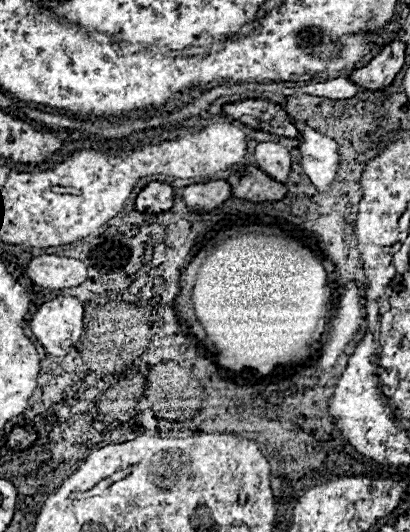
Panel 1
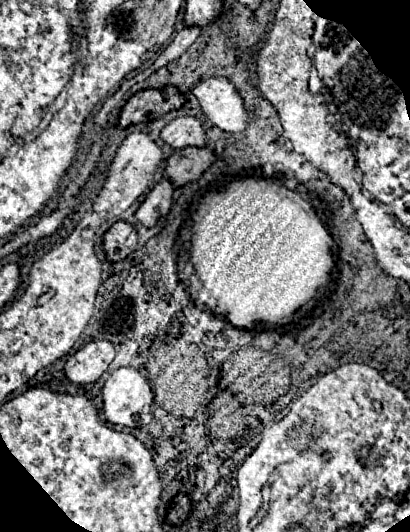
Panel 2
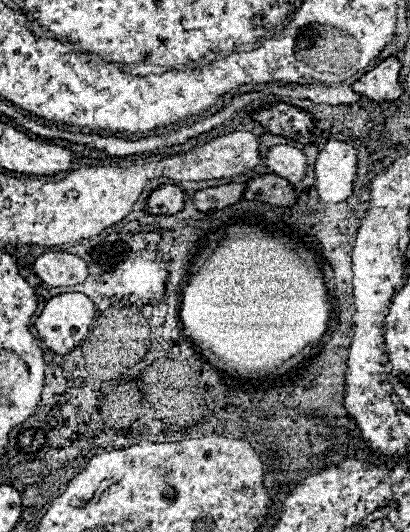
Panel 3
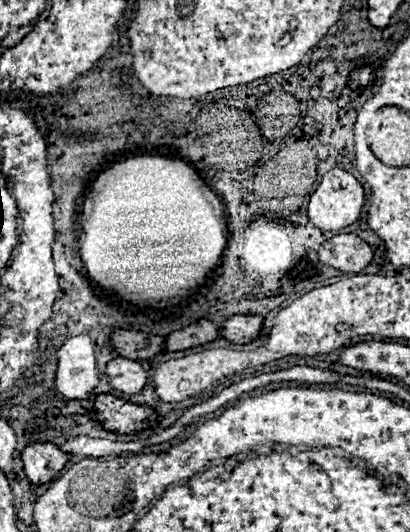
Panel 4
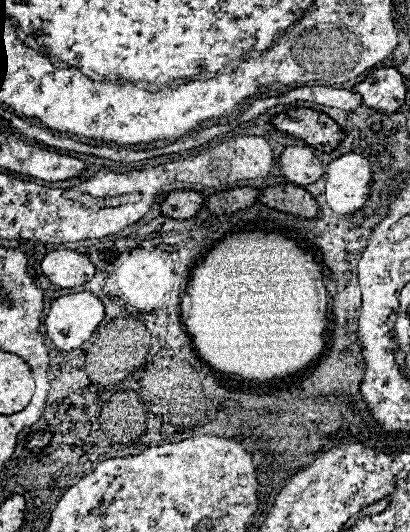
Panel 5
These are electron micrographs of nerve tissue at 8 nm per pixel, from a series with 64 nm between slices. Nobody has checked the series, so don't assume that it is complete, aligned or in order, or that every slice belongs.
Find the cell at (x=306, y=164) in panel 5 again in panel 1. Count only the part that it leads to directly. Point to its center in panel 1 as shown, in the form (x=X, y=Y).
(x=275, y=159)

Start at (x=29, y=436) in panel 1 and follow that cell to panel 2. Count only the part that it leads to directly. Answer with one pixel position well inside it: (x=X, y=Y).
(x=179, y=511)

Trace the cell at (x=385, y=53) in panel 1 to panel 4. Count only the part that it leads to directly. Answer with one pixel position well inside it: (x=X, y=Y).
(x=41, y=460)

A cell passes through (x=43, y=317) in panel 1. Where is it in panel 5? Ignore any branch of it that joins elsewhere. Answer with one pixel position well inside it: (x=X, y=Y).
(x=73, y=319)

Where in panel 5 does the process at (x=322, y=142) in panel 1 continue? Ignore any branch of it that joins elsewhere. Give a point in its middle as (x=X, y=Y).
(x=348, y=182)

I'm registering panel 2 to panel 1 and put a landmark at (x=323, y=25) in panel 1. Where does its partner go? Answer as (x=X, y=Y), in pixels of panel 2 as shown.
(x=125, y=2)

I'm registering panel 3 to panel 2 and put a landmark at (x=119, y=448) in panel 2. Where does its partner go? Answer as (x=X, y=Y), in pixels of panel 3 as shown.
(x=22, y=354)

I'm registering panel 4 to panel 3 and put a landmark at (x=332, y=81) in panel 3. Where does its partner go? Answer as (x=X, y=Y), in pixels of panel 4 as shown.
(x=94, y=461)

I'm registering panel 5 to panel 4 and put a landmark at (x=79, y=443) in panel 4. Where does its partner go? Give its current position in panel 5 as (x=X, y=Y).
(x=345, y=100)

